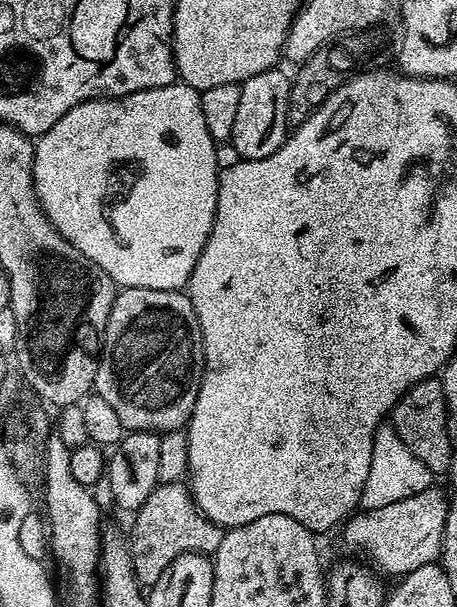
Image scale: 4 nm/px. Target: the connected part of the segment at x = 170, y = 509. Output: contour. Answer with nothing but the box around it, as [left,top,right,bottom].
[130,482,225,586]

